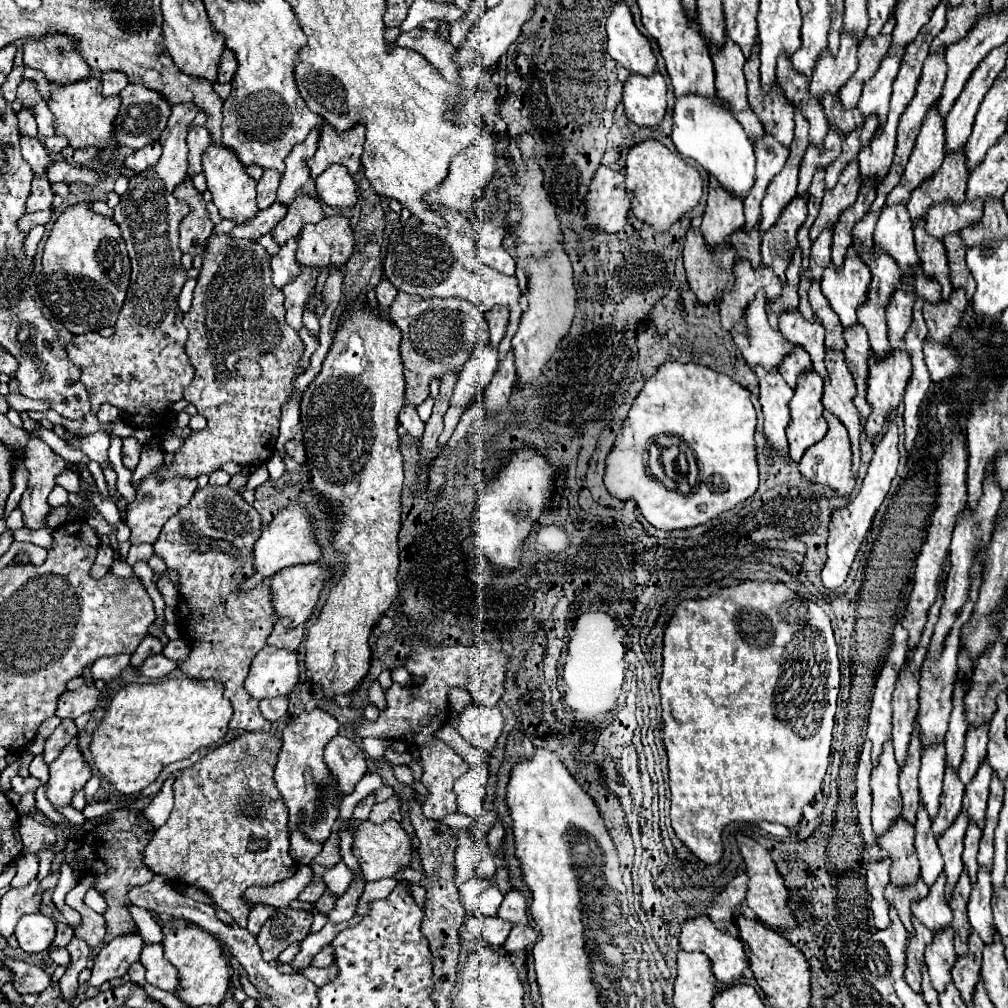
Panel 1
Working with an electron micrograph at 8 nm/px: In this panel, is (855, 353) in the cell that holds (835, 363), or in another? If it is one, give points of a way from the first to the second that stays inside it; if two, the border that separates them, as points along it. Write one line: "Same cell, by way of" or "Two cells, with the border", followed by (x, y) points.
Two cells, with the border (843, 350), (848, 369), (852, 372), (856, 386), (856, 396), (854, 397), (853, 402), (863, 422)

